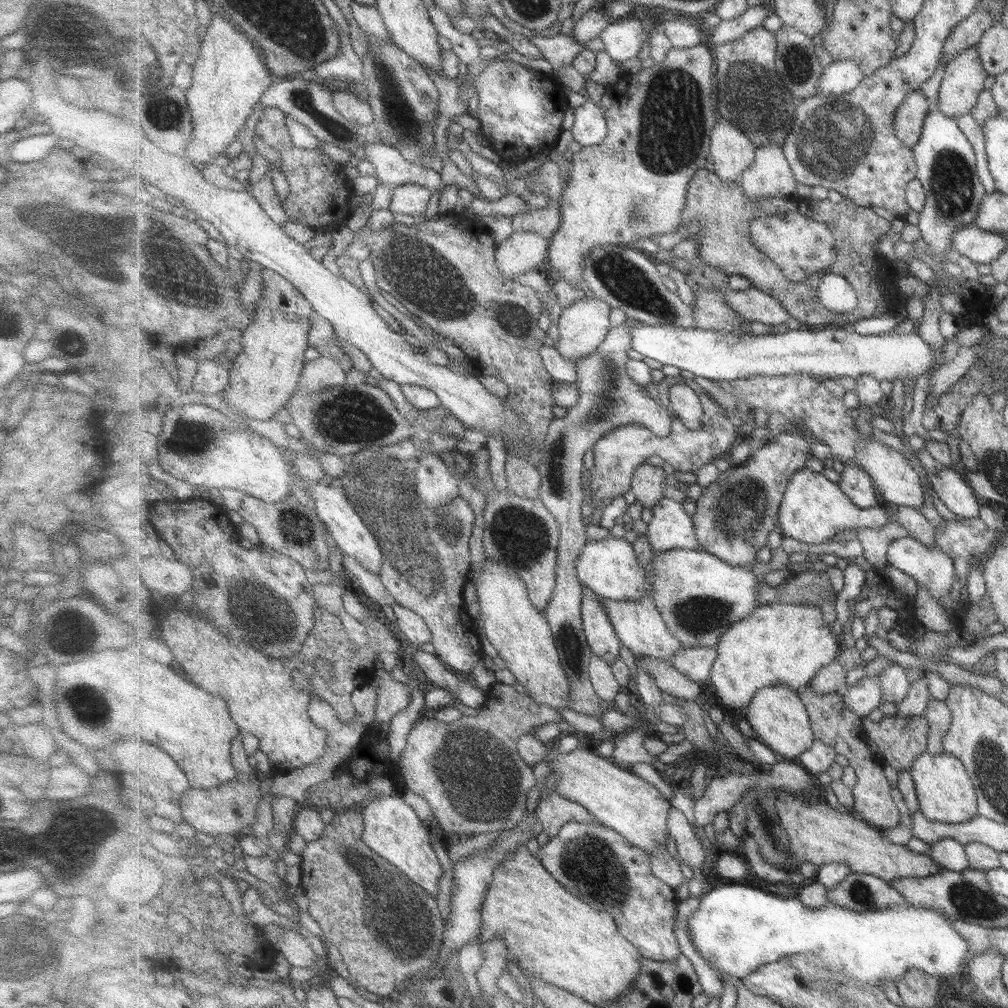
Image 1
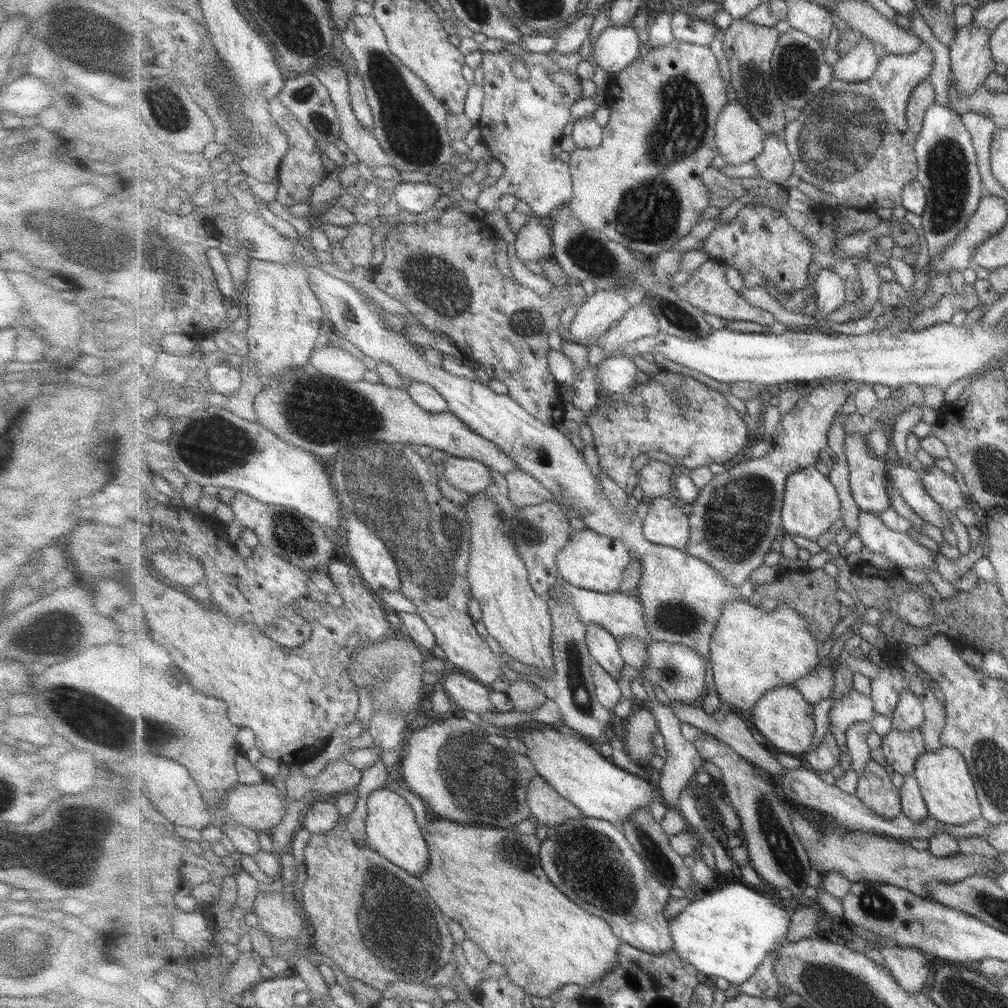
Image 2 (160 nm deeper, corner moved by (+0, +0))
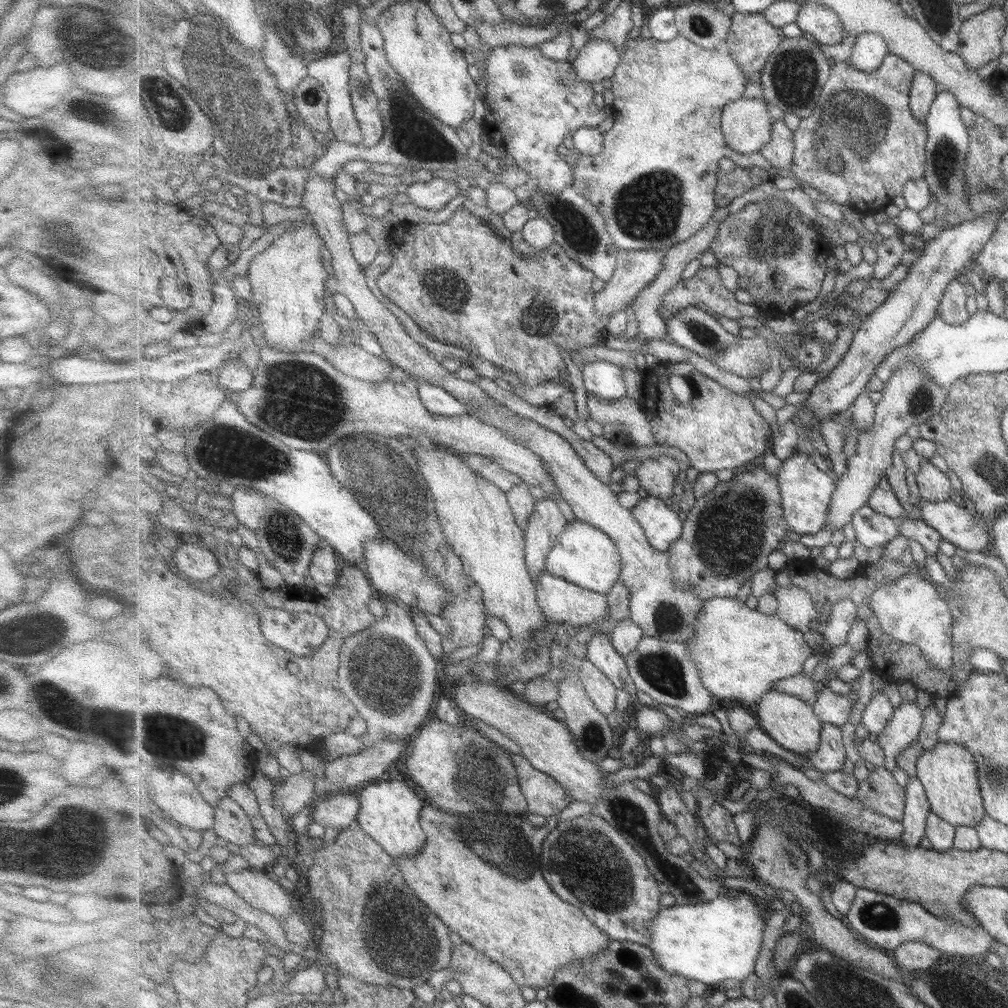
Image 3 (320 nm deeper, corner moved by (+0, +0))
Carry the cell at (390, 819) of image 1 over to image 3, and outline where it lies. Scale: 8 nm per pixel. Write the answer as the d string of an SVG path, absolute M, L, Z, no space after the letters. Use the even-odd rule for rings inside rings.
M403 778L380 779L365 787L359 795L362 805L357 822L363 832L393 855L395 860L412 857L426 845L427 836L422 828L421 814L427 802Z

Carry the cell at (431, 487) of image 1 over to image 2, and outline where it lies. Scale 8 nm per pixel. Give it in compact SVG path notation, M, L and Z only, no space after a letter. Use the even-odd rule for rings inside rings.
M450 455L443 463L441 472L449 484L470 496L483 494L494 483L492 470L471 458Z

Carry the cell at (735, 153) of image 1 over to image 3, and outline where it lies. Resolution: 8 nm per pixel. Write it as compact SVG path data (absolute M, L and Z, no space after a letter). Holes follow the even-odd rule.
M738 98L727 103L722 112L727 142L743 154L760 152L771 140L774 121L767 101L759 98Z

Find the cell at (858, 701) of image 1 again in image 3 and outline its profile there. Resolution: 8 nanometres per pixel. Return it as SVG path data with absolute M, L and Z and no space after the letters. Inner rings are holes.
M826 688L819 693L813 708L823 724L840 727L849 722L854 704L849 697L837 695L835 691Z

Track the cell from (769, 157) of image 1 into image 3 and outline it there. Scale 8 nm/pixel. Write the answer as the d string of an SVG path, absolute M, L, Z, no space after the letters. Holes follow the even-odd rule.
M782 120L774 121L771 140L763 146L760 153L778 168L790 168L794 157L794 130L788 128Z

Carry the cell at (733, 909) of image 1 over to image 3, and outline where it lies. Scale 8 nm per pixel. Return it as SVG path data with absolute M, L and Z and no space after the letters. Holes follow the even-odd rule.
M733 891L732 893L723 893L719 898L715 898L711 902L704 902L703 904L689 904L689 905L675 905L672 907L667 907L666 909L661 909L660 913L650 922L650 927L648 928L648 941L646 945L654 952L654 957L657 959L657 962L663 968L663 971L667 973L689 980L703 982L707 985L709 990L712 990L712 987L721 987L723 980L736 980L742 981L745 980L751 972L756 972L756 962L759 953L761 952L761 943L763 938L763 933L766 925L766 918L769 916L769 913L765 911L765 905L761 905L761 900L757 897L753 897L750 894L742 891Z

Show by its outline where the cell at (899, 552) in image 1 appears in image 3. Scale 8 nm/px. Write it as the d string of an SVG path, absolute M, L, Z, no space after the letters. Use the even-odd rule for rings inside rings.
M866 505L852 520L855 540L866 549L883 548L891 542L895 536L899 536L897 520L876 511L873 507Z

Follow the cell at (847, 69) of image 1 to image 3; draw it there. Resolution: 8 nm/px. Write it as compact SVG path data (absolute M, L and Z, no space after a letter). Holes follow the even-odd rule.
M873 33L858 35L849 63L859 70L872 73L877 70L890 53L883 36Z

